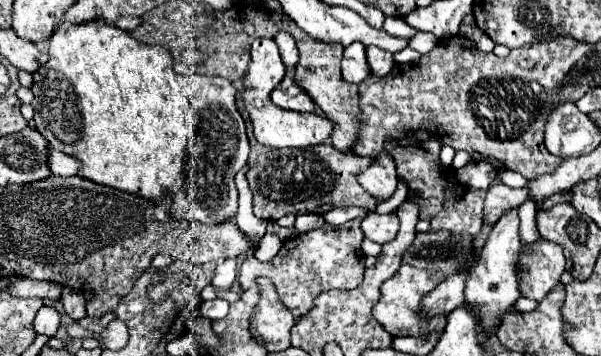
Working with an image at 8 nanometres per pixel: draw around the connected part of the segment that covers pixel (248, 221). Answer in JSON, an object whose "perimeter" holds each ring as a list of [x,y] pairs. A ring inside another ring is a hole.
{"perimeter":[[[244,166],[236,174],[236,184],[238,184],[238,192],[240,192],[240,208],[238,208],[238,214],[236,214],[236,226],[238,226],[240,234],[244,234],[246,238],[250,238],[250,242],[252,242],[250,250],[256,252],[258,244],[260,244],[260,238],[266,232],[266,224],[268,222],[256,218],[254,212],[252,212],[252,192],[250,192],[246,176],[244,176],[246,170],[248,170],[248,166]]]}

